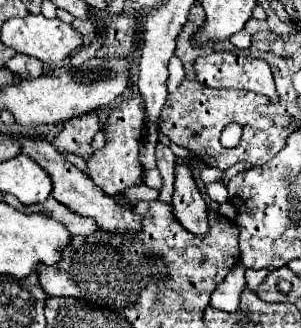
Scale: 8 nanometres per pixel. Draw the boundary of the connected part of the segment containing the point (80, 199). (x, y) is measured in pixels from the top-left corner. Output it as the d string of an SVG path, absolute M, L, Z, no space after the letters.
M24 136L24 152L22 154L28 154L44 170L48 170L48 174L54 182L52 198L56 198L60 204L70 208L74 214L94 218L96 226L108 234L124 236L124 234L142 232L142 218L132 210L132 206L122 206L114 196L106 196L104 190L98 188L86 174L82 174L76 166L72 166L68 160L64 160L64 156L50 142L32 142L32 138Z

